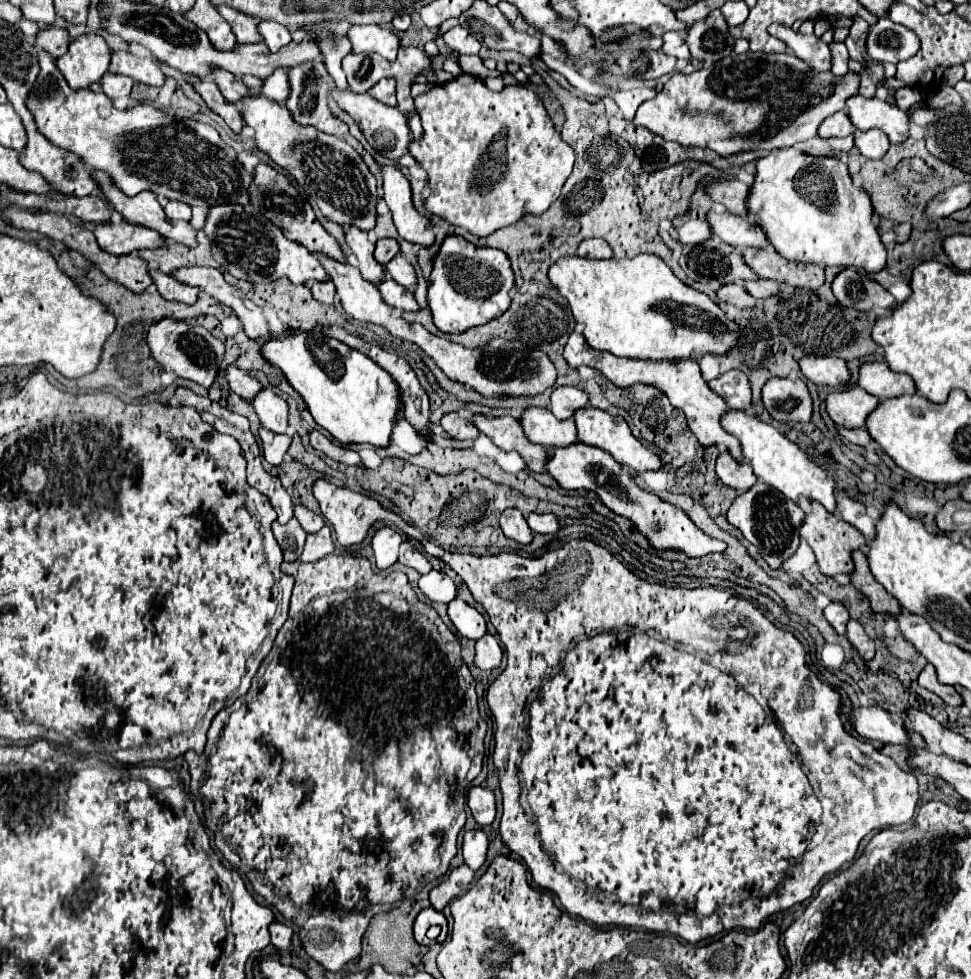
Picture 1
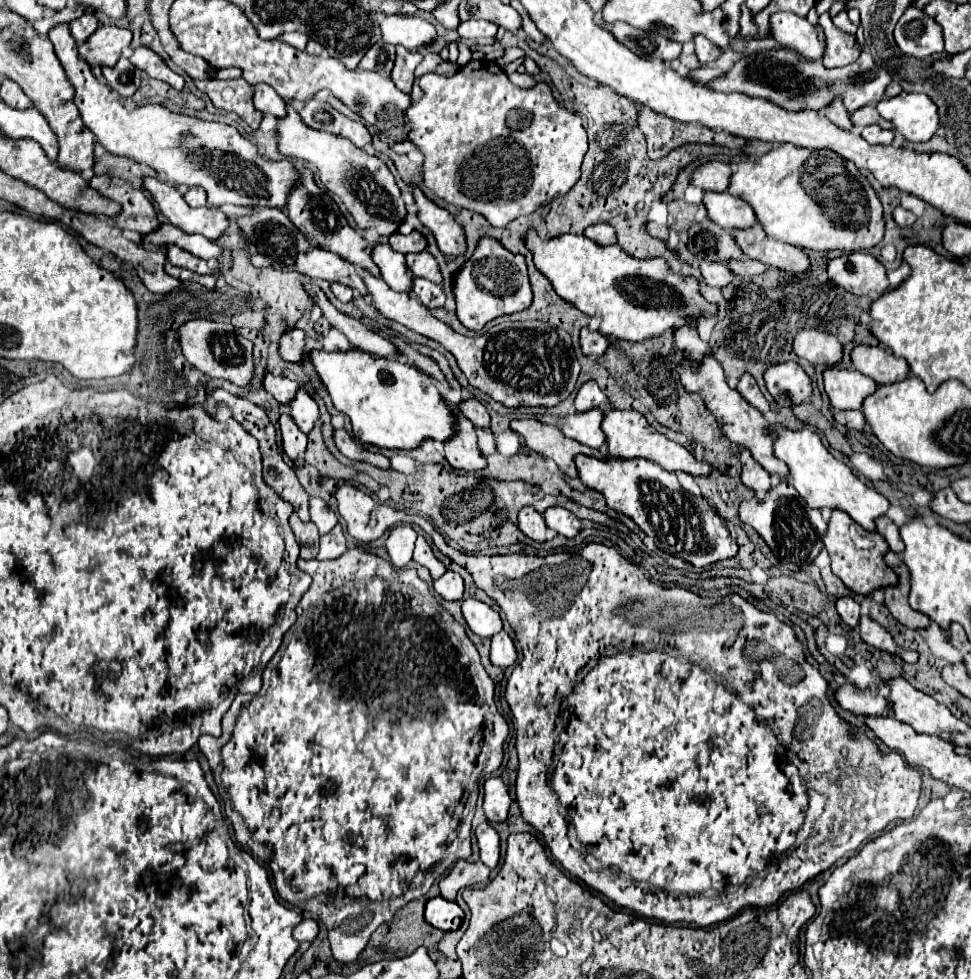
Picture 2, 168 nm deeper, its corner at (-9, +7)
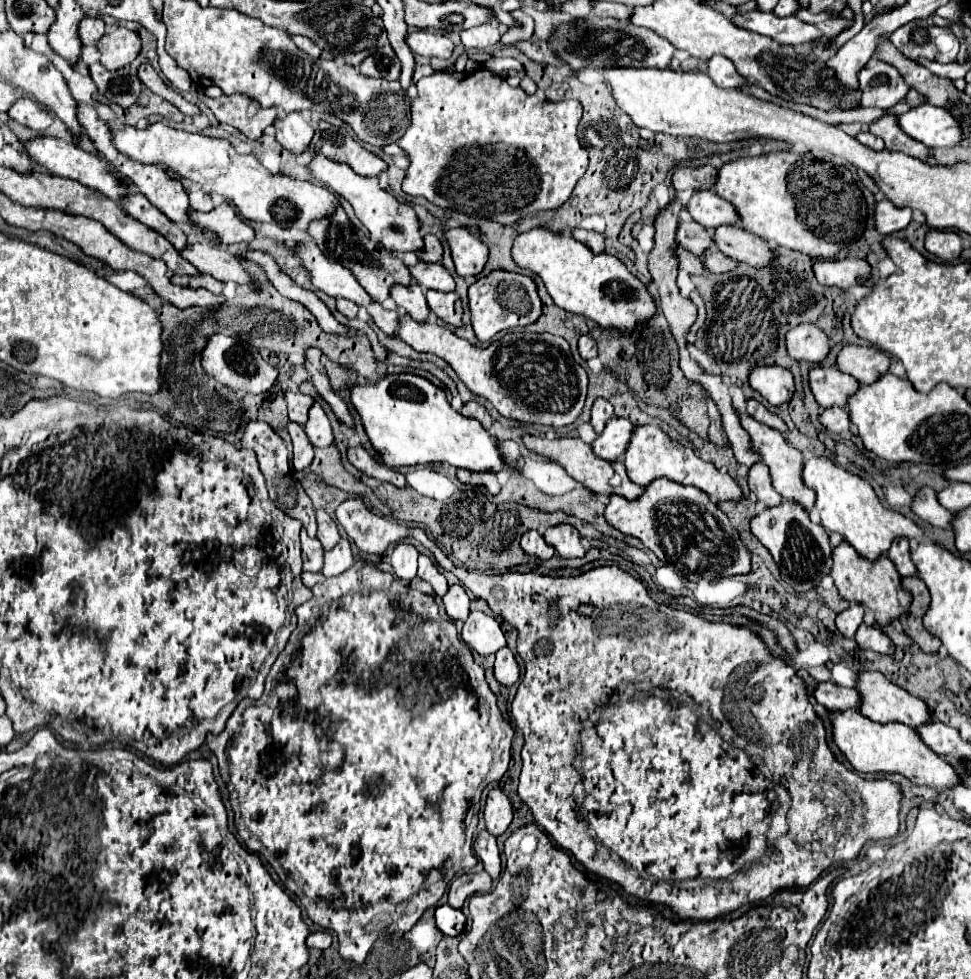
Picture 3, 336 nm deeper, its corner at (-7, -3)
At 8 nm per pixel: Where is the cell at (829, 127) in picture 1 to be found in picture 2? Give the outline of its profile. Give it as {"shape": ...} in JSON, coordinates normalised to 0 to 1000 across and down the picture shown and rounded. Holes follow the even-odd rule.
{"shape":[[[892,106],[890,110],[884,110],[884,112],[875,118],[875,123],[877,123],[877,127],[884,129],[884,131],[890,131],[890,129],[894,129],[894,127],[904,127],[904,129],[908,129],[908,131],[919,131],[919,129],[902,114],[902,108],[900,108],[900,106]]]}

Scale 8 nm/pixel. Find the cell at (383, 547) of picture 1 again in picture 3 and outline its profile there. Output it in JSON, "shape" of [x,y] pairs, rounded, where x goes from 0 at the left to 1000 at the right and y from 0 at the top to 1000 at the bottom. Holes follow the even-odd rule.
{"shape":[[[412,554],[408,556],[406,564],[404,564],[404,580],[406,580],[406,586],[414,592],[424,592],[428,588],[428,580],[430,580],[430,562],[424,558],[424,556],[418,556],[418,554]]]}

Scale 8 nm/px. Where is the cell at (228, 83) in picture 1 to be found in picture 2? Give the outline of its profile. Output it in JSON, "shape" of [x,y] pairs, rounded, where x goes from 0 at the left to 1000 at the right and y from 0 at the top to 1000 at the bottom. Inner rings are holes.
{"shape":[[[264,86],[262,88],[262,106],[272,116],[280,116],[284,121],[295,118],[295,104],[284,96],[282,90],[278,90],[274,86]]]}

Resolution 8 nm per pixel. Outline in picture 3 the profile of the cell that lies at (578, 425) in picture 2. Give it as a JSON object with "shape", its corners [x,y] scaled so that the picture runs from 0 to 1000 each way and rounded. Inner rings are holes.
{"shape":[[[634,425],[628,427],[620,443],[616,443],[614,449],[610,451],[612,464],[616,464],[616,468],[622,468],[622,470],[641,470],[651,437],[653,435],[645,427],[634,427]]]}

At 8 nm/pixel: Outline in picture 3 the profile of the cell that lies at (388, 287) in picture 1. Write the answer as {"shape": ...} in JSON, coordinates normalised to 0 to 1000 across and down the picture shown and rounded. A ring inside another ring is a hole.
{"shape":[[[439,298],[439,308],[443,313],[443,319],[447,319],[455,329],[463,333],[476,333],[476,308],[470,302],[470,298]]]}

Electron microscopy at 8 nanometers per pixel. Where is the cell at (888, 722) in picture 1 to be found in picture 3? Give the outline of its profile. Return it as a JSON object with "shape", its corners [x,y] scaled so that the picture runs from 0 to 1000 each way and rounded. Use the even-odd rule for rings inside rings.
{"shape":[[[844,697],[838,713],[842,719],[851,721],[855,727],[871,727],[875,723],[884,723],[888,713],[882,705],[875,703],[867,703],[863,699],[855,699],[855,697]]]}

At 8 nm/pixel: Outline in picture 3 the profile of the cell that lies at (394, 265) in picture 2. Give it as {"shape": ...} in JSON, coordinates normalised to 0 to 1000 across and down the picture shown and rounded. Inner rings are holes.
{"shape":[[[424,288],[422,292],[406,292],[406,296],[402,296],[402,302],[406,304],[408,313],[418,317],[428,329],[439,329],[441,311],[435,294],[428,288]]]}

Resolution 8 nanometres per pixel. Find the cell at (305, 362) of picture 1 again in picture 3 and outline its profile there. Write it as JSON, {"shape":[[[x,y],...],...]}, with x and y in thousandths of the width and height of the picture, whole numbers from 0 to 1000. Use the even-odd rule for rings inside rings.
{"shape":[[[400,382],[383,392],[358,394],[360,413],[369,421],[383,458],[398,476],[426,476],[426,474],[463,474],[480,480],[513,480],[519,470],[509,447],[488,427],[478,427],[459,409],[457,398],[443,388],[428,382]]]}

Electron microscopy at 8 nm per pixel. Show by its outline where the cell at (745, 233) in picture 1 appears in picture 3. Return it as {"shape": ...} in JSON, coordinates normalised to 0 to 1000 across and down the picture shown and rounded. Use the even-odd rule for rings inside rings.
{"shape":[[[735,194],[715,196],[709,206],[709,217],[719,229],[731,235],[746,229],[760,229],[760,217],[756,217],[756,210],[752,210],[746,202],[739,202]]]}

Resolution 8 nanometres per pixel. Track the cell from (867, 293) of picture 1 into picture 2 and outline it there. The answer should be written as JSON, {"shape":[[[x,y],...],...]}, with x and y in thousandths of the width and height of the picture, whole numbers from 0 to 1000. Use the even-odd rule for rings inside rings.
{"shape":[[[894,257],[869,259],[853,268],[853,282],[882,302],[904,302],[915,296],[910,272]]]}

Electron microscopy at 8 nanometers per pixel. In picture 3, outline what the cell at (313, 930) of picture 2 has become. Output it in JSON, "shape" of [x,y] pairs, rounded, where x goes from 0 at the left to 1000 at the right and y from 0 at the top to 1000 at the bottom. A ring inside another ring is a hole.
{"shape":[[[332,950],[321,952],[321,954],[315,958],[315,966],[317,966],[317,968],[330,968],[330,970],[334,970],[334,968],[338,968],[340,964],[342,964],[340,954],[338,954],[338,952],[332,952]]]}

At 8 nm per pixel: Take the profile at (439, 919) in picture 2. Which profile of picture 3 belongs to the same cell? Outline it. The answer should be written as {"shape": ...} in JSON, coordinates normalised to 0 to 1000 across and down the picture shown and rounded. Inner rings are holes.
{"shape":[[[461,923],[449,927],[449,946],[457,956],[474,956],[478,950],[478,934],[476,930],[468,930]]]}

